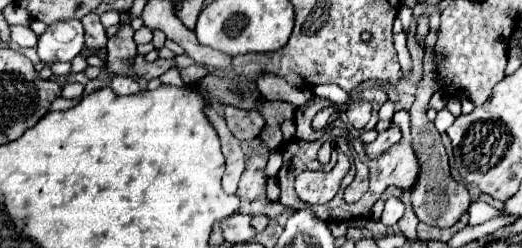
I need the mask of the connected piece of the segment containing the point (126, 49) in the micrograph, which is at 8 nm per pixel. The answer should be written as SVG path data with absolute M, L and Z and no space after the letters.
M121 22L119 30L113 38L107 42L107 68L113 74L129 74L133 72L127 70L127 60L137 54L135 42L133 42L133 28L131 22Z

